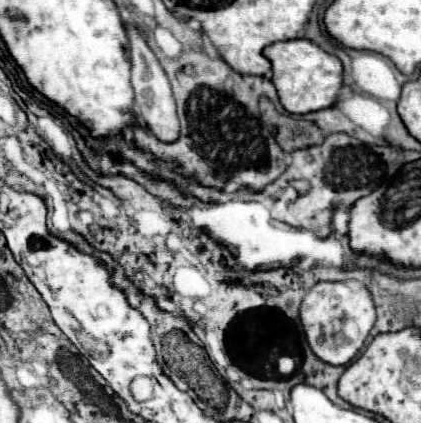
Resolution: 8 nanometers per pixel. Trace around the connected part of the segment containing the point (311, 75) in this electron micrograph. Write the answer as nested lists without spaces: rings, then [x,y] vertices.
[[[307,38],[275,42],[263,52],[273,64],[273,84],[283,108],[291,114],[307,114],[333,106],[343,88],[343,62]]]

